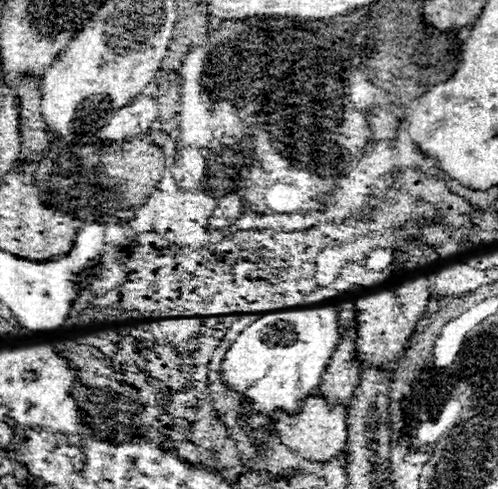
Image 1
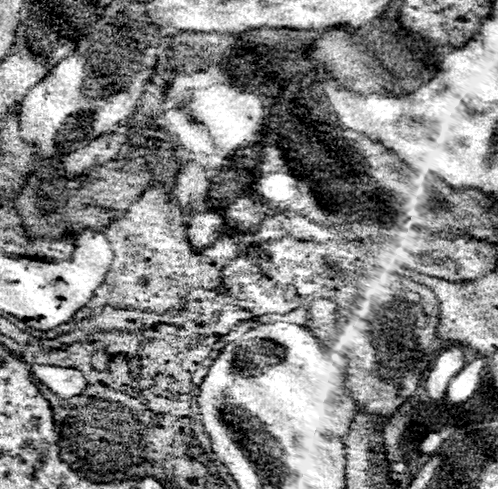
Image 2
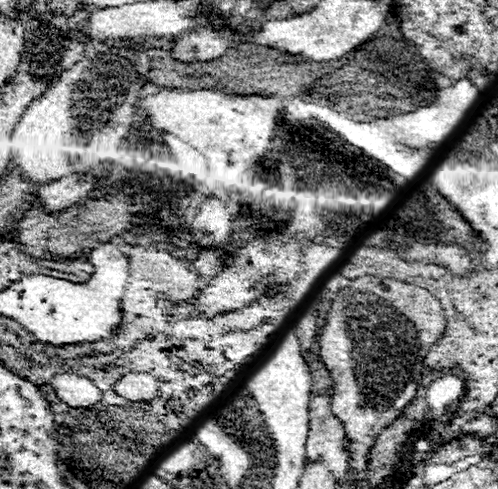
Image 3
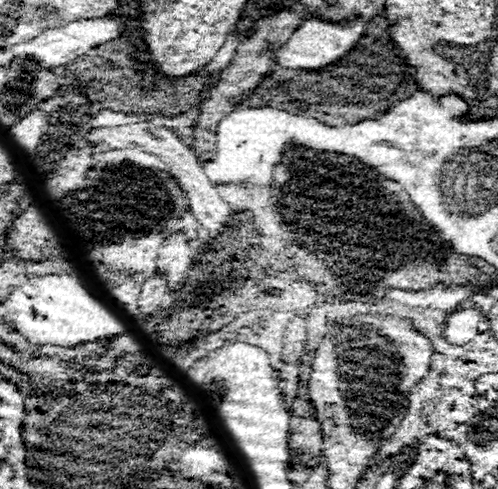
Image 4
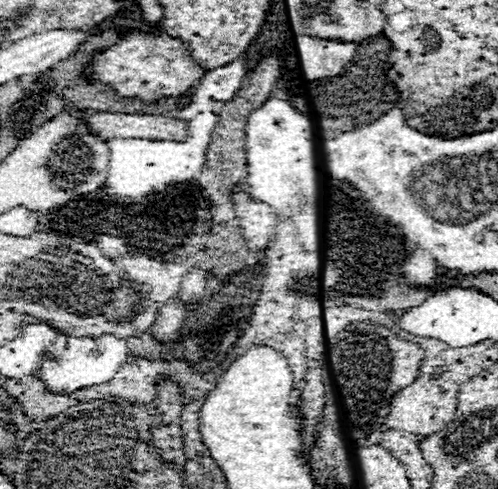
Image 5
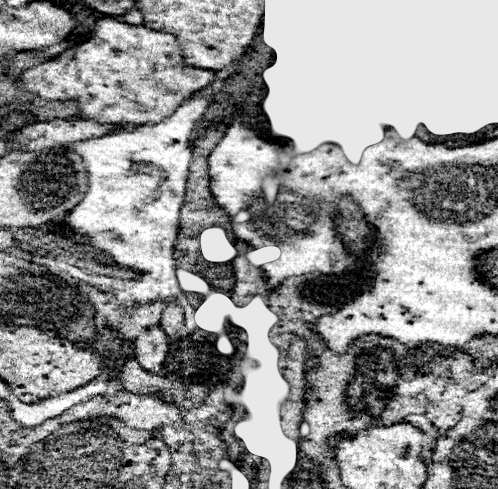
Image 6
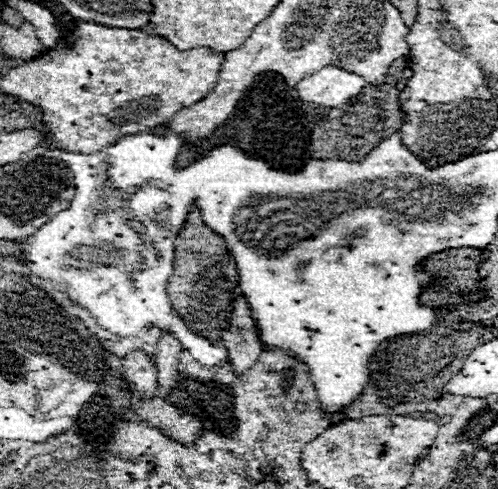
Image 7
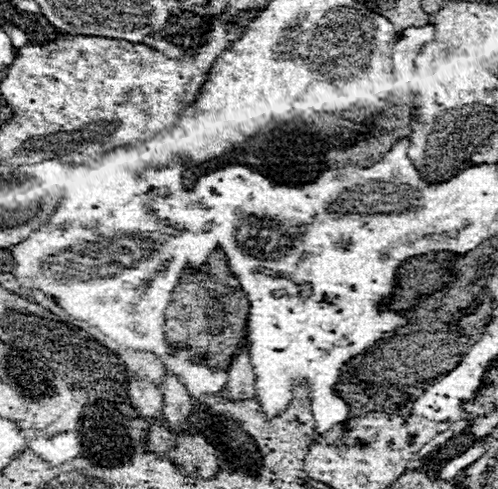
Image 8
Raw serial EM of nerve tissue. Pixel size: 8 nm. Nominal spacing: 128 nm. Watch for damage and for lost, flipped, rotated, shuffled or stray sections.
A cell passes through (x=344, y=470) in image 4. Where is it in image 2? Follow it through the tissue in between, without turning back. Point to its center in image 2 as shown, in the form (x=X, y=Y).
(x=390, y=329)

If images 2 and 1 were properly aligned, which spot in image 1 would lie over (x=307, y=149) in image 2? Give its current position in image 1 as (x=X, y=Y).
(x=311, y=160)

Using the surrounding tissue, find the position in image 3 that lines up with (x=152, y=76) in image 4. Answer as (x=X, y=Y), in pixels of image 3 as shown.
(x=167, y=73)

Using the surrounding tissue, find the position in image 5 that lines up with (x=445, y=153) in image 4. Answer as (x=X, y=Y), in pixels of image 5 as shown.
(x=434, y=154)

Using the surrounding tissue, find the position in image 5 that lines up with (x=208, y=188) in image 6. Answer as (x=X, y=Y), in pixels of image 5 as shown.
(x=221, y=185)

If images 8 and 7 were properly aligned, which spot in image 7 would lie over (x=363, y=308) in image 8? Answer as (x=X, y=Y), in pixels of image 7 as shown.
(x=354, y=311)

